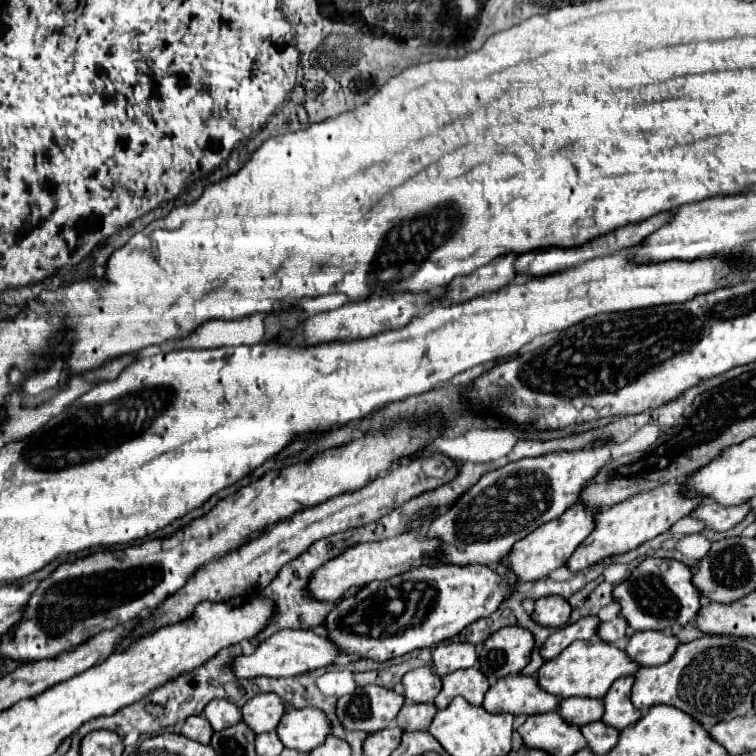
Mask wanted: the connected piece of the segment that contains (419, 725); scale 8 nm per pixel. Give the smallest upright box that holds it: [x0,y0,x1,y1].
[397,702,437,732]

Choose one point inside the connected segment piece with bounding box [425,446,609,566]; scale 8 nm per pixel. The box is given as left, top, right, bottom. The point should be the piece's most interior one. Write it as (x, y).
(505, 505)

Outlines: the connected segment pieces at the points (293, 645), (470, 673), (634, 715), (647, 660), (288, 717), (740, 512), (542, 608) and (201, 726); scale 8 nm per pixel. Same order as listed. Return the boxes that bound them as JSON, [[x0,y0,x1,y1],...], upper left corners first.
[[233,630,339,678],[433,668,489,710],[601,676,641,730],[625,630,679,666],[277,708,331,752],[689,500,749,532],[531,596,571,628],[181,714,213,744]]

